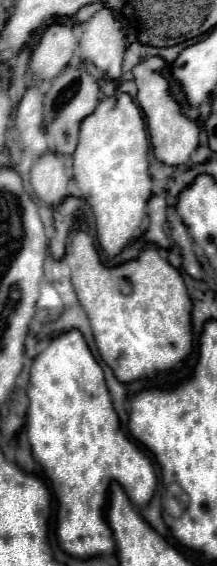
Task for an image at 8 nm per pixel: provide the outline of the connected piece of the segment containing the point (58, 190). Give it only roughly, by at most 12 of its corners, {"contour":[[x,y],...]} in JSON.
{"contour":[[43,155],[31,169],[39,201],[57,207],[67,197],[63,159]]}

